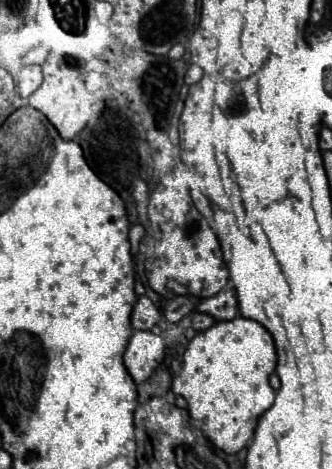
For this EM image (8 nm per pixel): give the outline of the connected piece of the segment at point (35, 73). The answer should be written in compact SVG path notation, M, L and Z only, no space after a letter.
M29 66L19 74L19 82L17 82L17 92L21 98L31 96L43 82L43 74L41 74L41 66Z

